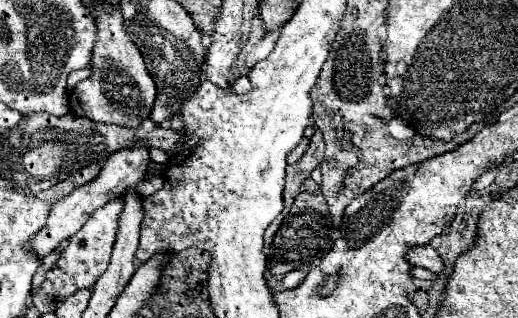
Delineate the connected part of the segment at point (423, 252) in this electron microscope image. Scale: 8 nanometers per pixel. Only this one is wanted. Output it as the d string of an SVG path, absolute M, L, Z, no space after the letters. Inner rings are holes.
M424 244L424 246L414 246L406 252L406 260L414 266L420 266L420 268L426 268L430 272L442 272L444 270L444 264L442 264L442 258L438 256L438 252L430 246L430 244Z

